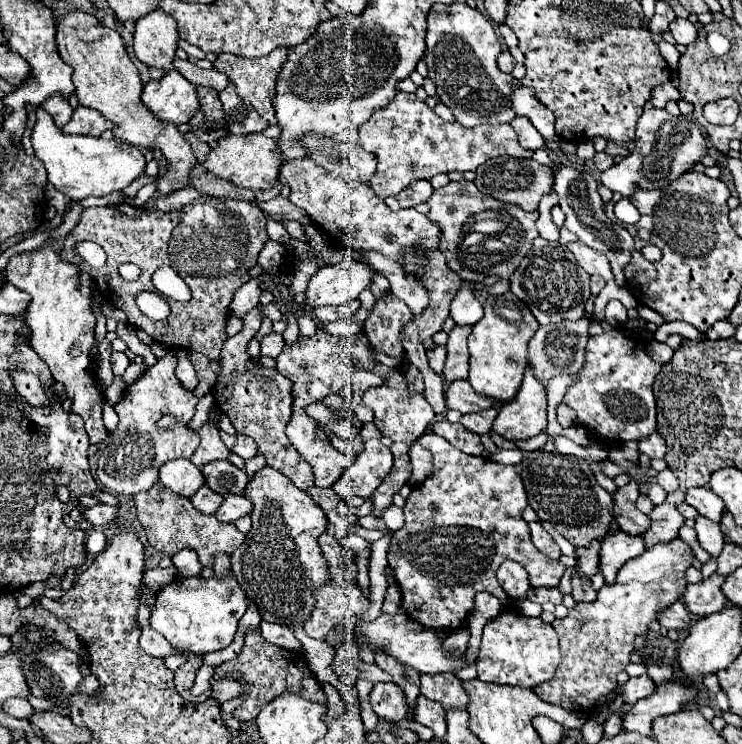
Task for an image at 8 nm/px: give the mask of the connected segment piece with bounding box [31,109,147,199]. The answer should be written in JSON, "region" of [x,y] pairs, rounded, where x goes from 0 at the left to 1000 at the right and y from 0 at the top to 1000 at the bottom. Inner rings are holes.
{"region":[[[58,147],[50,149],[50,165],[44,171],[42,192],[47,200],[47,211],[58,216],[63,227],[66,246],[74,249],[82,259],[88,259],[96,267],[112,267],[112,265],[139,265],[158,257],[166,257],[174,251],[182,241],[195,238],[195,211],[193,206],[168,190],[144,190],[136,184],[109,184],[109,181],[88,181],[82,173],[71,165],[69,155]]]}

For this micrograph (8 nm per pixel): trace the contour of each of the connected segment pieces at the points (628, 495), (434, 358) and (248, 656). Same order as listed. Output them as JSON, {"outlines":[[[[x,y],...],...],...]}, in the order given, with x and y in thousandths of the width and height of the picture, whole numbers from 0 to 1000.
{"outlines":[[[[852,645],[845,655],[837,655],[826,663],[829,700],[834,703],[834,711],[848,719],[867,719],[875,711],[875,695],[856,681],[858,668],[861,668],[860,653]]],[[[586,466],[581,472],[575,472],[578,480],[578,493],[597,507],[597,491],[600,491],[600,480],[602,480],[602,469],[600,466]]],[[[336,845],[330,851],[330,864],[327,864],[327,872],[325,878],[317,886],[290,897],[290,905],[287,905],[287,913],[306,913],[306,905],[314,905],[319,902],[322,905],[322,921],[327,923],[327,931],[325,931],[325,948],[314,956],[314,964],[319,964],[322,969],[341,969],[352,950],[357,950],[365,940],[371,940],[373,934],[389,929],[389,931],[400,931],[416,942],[427,942],[427,945],[438,945],[441,937],[438,937],[438,929],[433,926],[433,918],[422,910],[419,899],[414,897],[414,886],[408,878],[395,878],[395,875],[387,875],[387,872],[379,872],[379,870],[371,870],[365,864],[360,864],[354,856],[352,856],[352,848],[349,845]]]]}

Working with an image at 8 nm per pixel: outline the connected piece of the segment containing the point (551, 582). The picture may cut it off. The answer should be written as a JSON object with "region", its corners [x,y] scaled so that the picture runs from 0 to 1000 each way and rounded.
{"region":[[[573,582],[573,585],[567,585],[567,587],[565,587],[565,595],[584,609],[586,636],[584,636],[578,644],[573,644],[565,655],[559,655],[559,657],[554,660],[554,665],[549,668],[549,676],[546,676],[546,681],[543,681],[543,687],[546,687],[546,706],[543,706],[543,711],[535,714],[535,716],[543,716],[543,719],[535,719],[535,716],[532,716],[532,719],[527,722],[527,733],[524,733],[524,743],[522,743],[524,762],[530,765],[532,778],[535,778],[538,789],[540,789],[540,797],[543,797],[543,821],[546,821],[557,835],[562,835],[565,840],[578,843],[578,845],[613,848],[613,845],[624,843],[624,840],[629,837],[629,829],[635,827],[635,821],[637,821],[637,816],[640,816],[637,805],[640,805],[640,800],[643,800],[646,794],[656,794],[656,797],[667,800],[673,808],[689,808],[686,800],[675,792],[675,786],[673,786],[673,781],[670,781],[670,776],[667,776],[670,762],[673,762],[681,751],[689,751],[689,754],[702,757],[702,759],[710,765],[710,770],[713,770],[713,784],[716,784],[718,789],[751,789],[751,786],[753,786],[753,778],[756,778],[756,773],[759,773],[759,767],[761,767],[761,759],[753,757],[753,754],[748,754],[748,751],[740,751],[737,746],[732,746],[732,743],[718,733],[716,719],[713,719],[710,700],[702,695],[705,684],[710,681],[710,665],[708,665],[705,644],[702,644],[702,628],[699,628],[699,625],[675,625],[675,622],[667,622],[667,620],[662,620],[662,617],[656,617],[656,614],[640,614],[640,612],[621,609],[621,606],[613,603],[602,590],[589,587],[586,582]]]}

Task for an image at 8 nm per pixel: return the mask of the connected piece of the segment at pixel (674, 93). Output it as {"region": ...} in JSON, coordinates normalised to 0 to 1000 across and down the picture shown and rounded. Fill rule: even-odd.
{"region":[[[896,112],[896,114],[885,114],[883,122],[880,122],[880,130],[877,130],[877,138],[888,147],[894,147],[902,136],[915,136],[915,122],[904,114],[904,112]]]}

